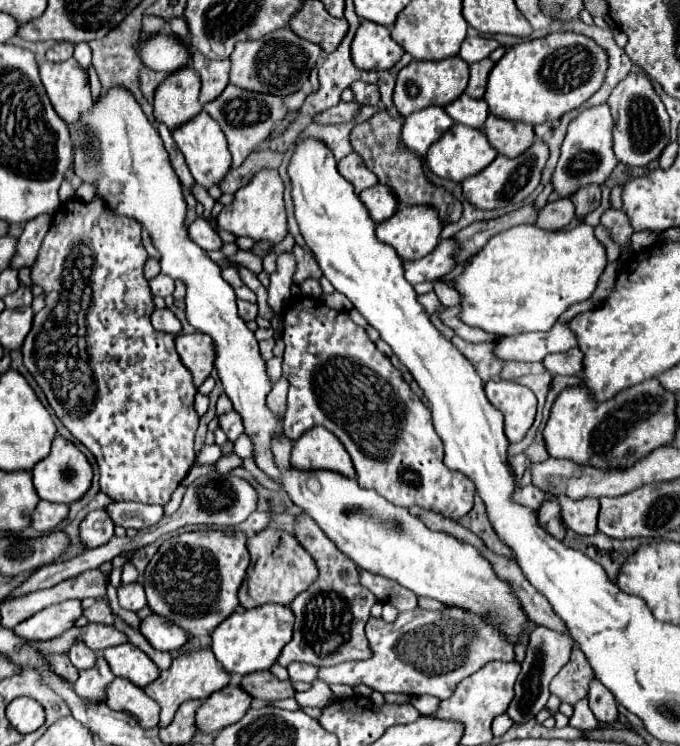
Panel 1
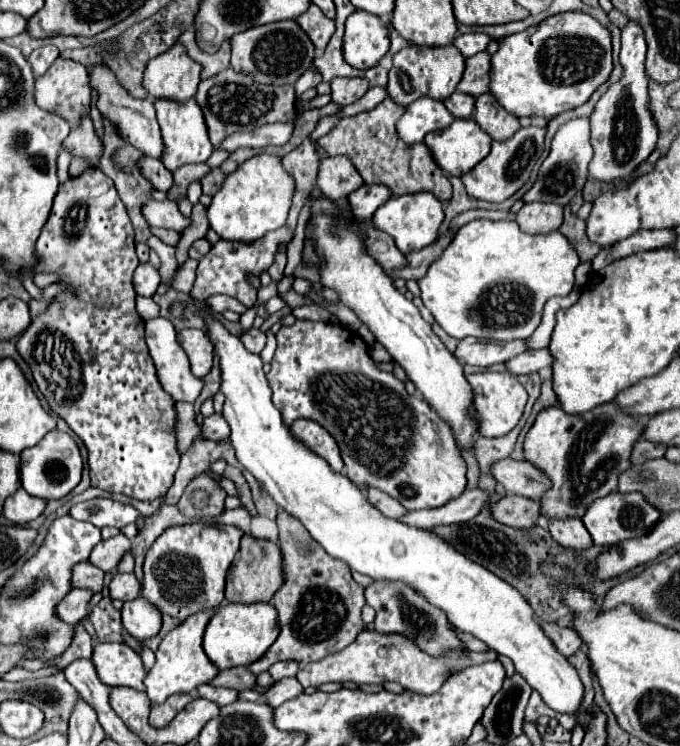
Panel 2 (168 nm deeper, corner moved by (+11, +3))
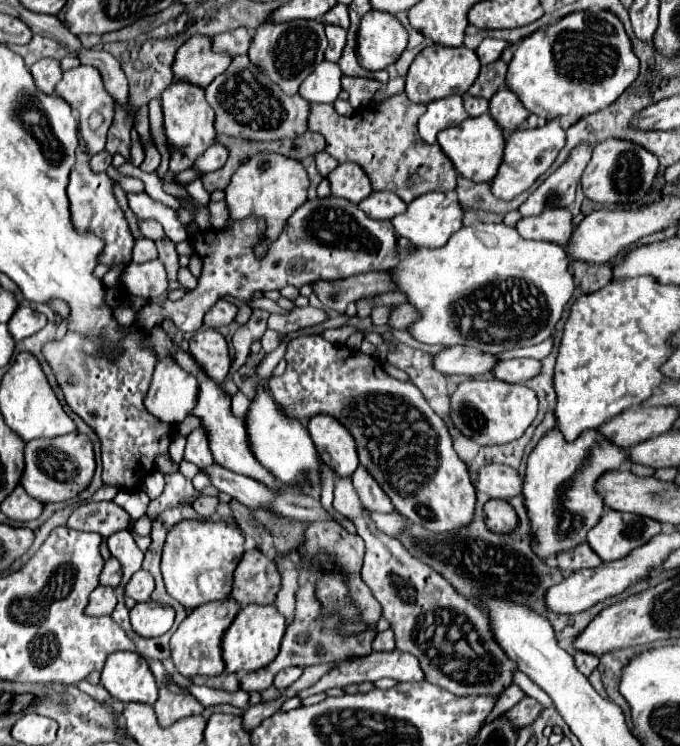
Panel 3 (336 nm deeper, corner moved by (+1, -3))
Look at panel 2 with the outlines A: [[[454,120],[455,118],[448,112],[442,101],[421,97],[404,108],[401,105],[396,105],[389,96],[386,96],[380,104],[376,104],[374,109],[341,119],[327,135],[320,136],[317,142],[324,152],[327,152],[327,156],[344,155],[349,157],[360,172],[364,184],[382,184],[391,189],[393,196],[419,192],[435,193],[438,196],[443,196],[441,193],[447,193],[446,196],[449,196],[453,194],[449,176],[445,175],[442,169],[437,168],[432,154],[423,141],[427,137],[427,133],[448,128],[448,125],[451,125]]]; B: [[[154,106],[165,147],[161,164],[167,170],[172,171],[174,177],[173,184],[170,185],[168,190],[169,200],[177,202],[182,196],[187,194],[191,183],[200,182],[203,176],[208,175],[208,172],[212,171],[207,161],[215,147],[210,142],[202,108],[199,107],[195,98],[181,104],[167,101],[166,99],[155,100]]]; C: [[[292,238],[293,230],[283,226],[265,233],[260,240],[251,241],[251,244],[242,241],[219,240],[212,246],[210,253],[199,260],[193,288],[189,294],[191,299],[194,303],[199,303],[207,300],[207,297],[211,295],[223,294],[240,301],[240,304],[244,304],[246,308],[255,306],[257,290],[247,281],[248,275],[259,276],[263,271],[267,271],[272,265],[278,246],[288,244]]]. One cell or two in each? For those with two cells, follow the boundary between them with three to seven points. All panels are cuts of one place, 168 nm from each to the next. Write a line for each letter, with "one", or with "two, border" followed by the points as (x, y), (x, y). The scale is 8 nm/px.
A: two, border (405, 108), (395, 123), (396, 134), (408, 144), (422, 142)
B: two, border (206, 162), (184, 164), (172, 171)
C: one

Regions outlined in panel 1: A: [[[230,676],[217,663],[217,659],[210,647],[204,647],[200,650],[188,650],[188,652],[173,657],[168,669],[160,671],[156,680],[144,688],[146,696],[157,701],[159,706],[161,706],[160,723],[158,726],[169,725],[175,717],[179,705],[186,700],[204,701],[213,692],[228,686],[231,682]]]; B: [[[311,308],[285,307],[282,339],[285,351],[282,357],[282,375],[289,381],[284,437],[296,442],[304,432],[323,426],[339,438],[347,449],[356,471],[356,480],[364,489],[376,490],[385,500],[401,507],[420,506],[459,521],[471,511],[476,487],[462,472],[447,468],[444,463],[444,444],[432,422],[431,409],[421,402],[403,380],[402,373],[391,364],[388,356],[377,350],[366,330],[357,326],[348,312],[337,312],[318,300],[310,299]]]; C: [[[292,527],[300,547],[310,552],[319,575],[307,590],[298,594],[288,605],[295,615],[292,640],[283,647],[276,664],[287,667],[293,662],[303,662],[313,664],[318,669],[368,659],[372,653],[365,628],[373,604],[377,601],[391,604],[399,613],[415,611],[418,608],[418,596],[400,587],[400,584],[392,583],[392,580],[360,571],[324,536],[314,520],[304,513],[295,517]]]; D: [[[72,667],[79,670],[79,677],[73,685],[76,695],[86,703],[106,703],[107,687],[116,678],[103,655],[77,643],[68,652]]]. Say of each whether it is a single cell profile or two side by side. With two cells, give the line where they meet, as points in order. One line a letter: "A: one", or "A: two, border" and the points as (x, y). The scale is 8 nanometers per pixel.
A: one
B: one
C: two, border (360, 571), (360, 582), (378, 600)
D: two, border (99, 654), (97, 662), (92, 667), (79, 671)

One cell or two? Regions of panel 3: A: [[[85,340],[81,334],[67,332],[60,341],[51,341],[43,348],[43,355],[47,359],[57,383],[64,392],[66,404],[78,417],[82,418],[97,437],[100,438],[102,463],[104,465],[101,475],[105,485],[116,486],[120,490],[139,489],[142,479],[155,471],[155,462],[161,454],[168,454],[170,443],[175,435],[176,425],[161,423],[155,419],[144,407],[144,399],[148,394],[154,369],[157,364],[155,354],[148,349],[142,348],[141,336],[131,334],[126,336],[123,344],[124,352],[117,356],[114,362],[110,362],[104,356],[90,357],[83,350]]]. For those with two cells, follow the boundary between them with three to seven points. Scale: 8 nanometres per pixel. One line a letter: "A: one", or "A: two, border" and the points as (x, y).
A: one

